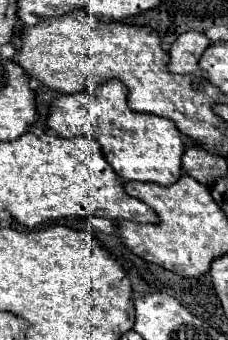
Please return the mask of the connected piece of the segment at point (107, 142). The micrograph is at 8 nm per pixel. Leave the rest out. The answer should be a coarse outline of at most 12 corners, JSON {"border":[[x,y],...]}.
{"border":[[110,79],[60,94],[43,134],[94,137],[124,181],[168,187],[186,145]]}

